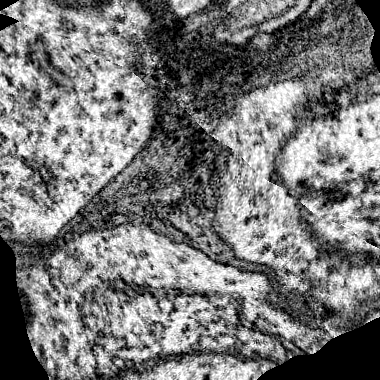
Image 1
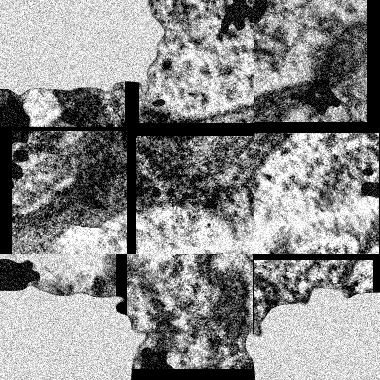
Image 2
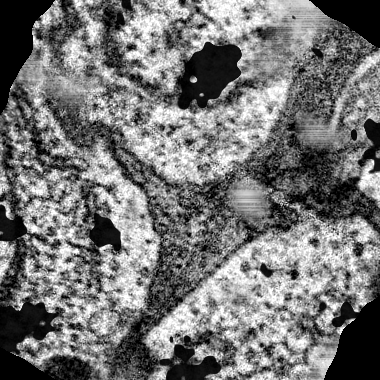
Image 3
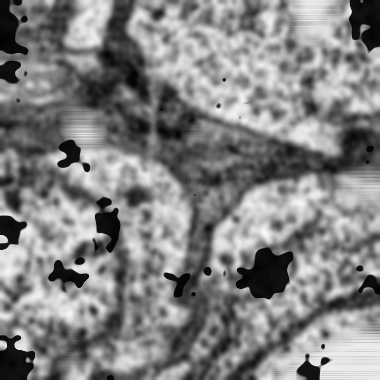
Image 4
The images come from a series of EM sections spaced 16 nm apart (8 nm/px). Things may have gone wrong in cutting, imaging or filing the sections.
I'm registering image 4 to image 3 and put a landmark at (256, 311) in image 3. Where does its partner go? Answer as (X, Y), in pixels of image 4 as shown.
(262, 72)

